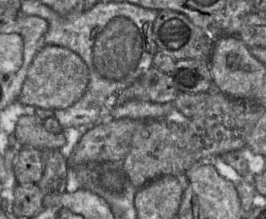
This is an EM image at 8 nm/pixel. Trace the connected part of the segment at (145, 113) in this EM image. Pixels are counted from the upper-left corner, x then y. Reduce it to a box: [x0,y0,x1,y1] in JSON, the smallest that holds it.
[109,100,189,129]

